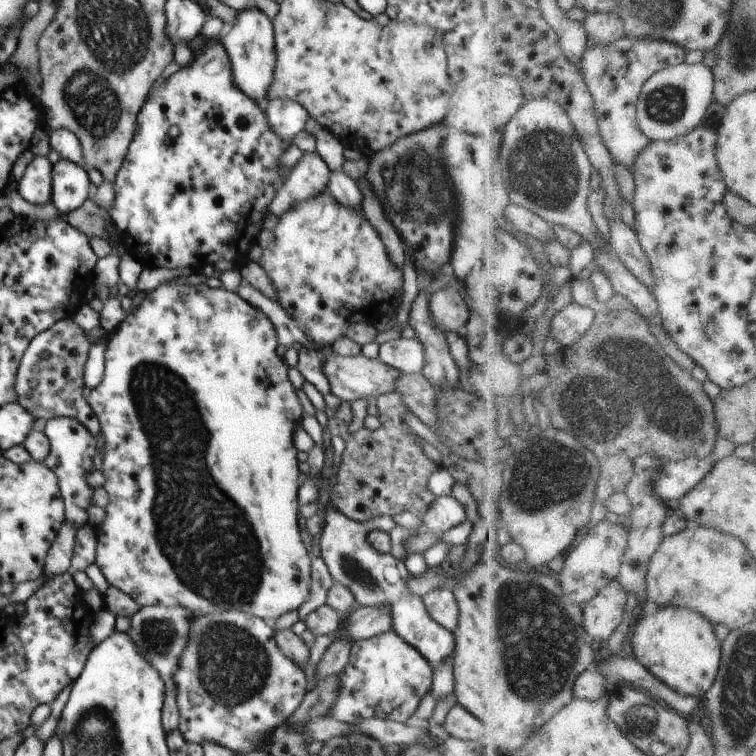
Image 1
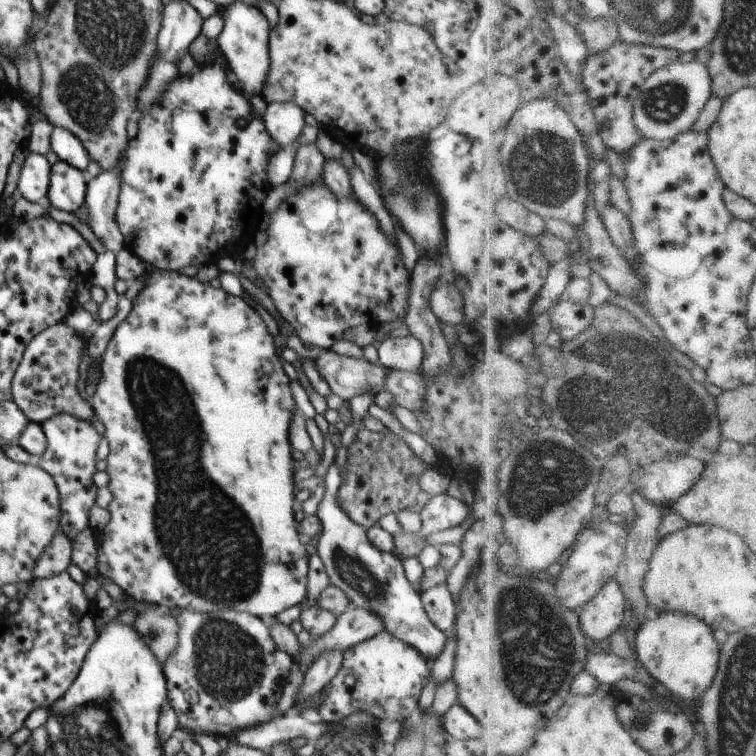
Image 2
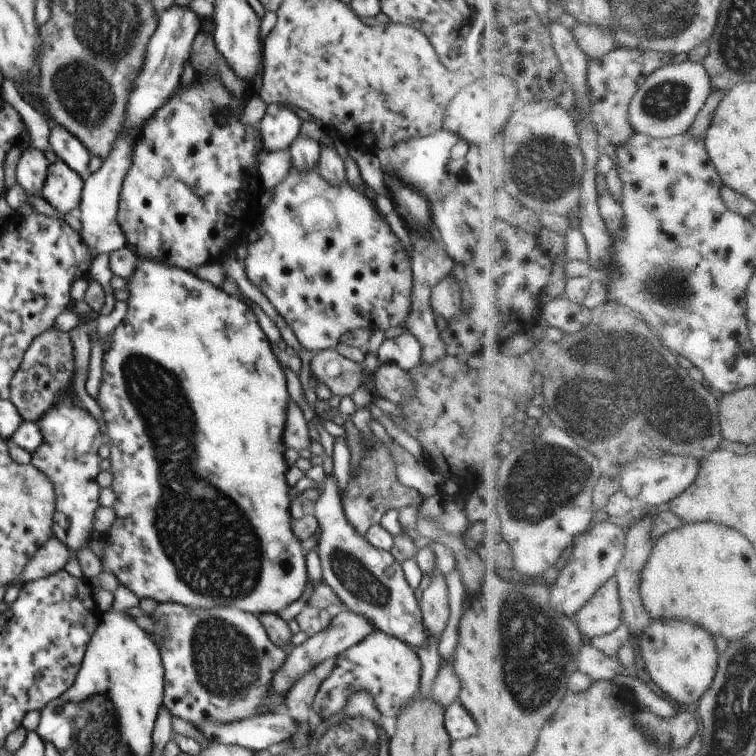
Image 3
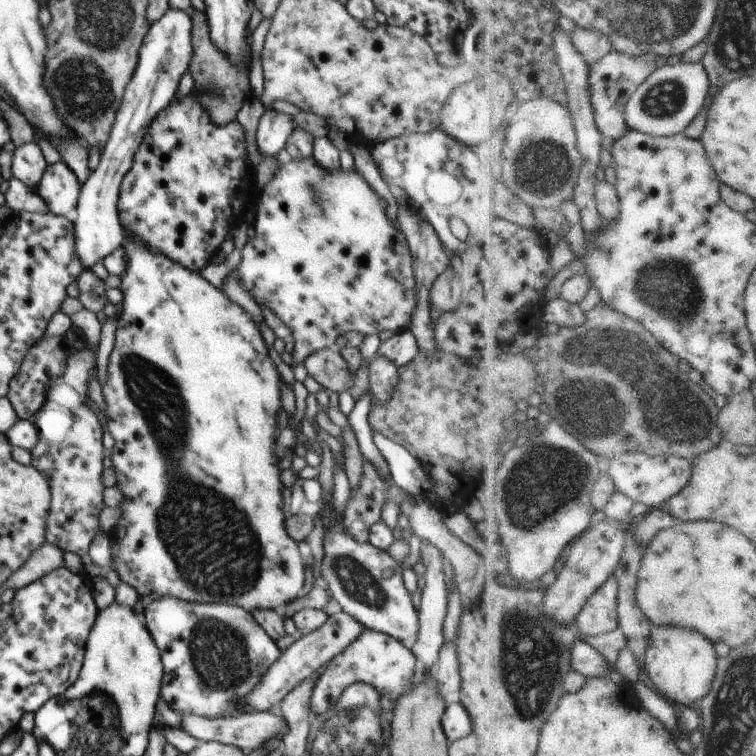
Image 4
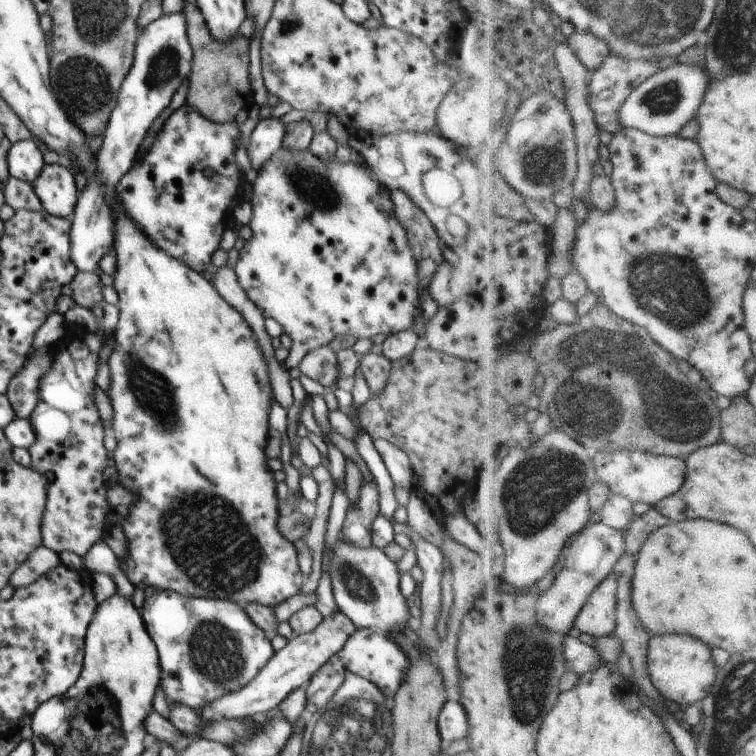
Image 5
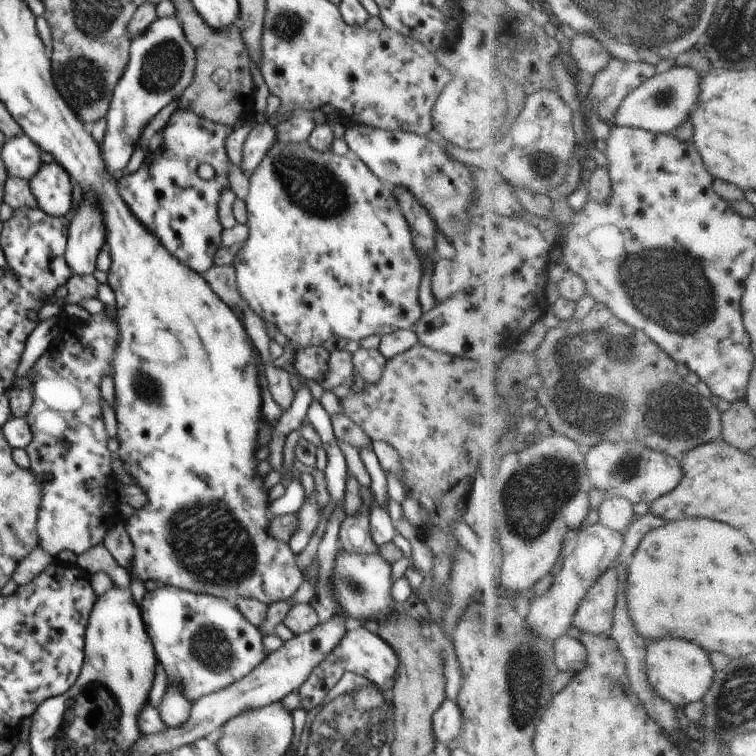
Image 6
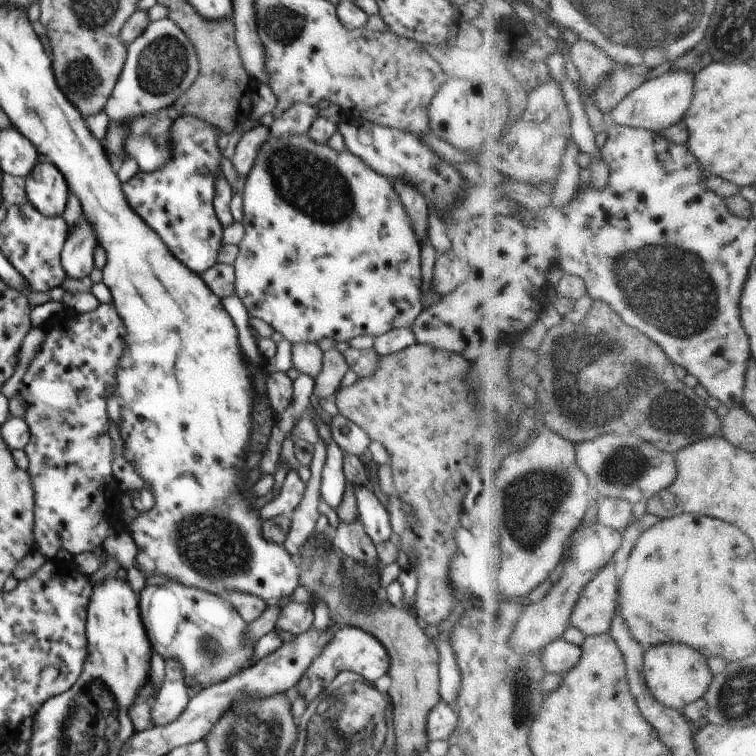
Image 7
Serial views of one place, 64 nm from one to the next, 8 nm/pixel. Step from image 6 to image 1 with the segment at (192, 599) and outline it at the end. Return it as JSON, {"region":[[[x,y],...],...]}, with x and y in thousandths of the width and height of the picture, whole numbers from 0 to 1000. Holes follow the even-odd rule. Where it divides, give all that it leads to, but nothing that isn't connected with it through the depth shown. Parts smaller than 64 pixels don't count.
{"region":[[[315,807],[258,813],[249,849],[230,886],[233,931],[238,944],[234,964],[245,981],[267,985],[278,979],[310,996],[348,992],[354,971],[373,962],[394,938],[406,914],[405,893],[368,858],[360,833],[348,819]]]}

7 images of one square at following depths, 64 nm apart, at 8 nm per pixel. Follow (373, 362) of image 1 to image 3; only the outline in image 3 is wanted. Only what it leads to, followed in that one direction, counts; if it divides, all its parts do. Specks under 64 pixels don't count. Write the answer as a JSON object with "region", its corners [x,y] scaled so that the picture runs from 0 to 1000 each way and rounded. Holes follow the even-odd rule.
{"region":[[[443,462],[419,464],[410,478],[413,499],[439,519],[439,522],[463,525],[481,505],[480,481],[471,481],[451,471]]]}

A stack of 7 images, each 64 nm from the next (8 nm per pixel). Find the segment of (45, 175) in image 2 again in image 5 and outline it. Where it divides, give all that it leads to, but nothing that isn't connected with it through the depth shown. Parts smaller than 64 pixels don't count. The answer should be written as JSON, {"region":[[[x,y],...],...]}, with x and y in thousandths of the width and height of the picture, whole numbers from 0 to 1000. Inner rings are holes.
{"region":[[[26,185],[15,190],[9,201],[11,225],[13,234],[42,242],[60,220],[56,201],[44,185]]]}

